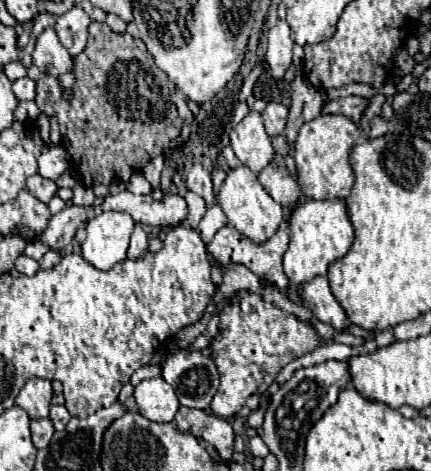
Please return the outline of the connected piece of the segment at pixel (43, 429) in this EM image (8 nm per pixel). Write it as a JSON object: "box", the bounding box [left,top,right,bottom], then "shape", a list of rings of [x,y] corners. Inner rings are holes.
{"box":[31,419,55,449],"shape":[[[35,419],[35,421],[31,421],[31,433],[33,433],[33,445],[37,449],[47,447],[53,433],[55,433],[51,419]]]}

